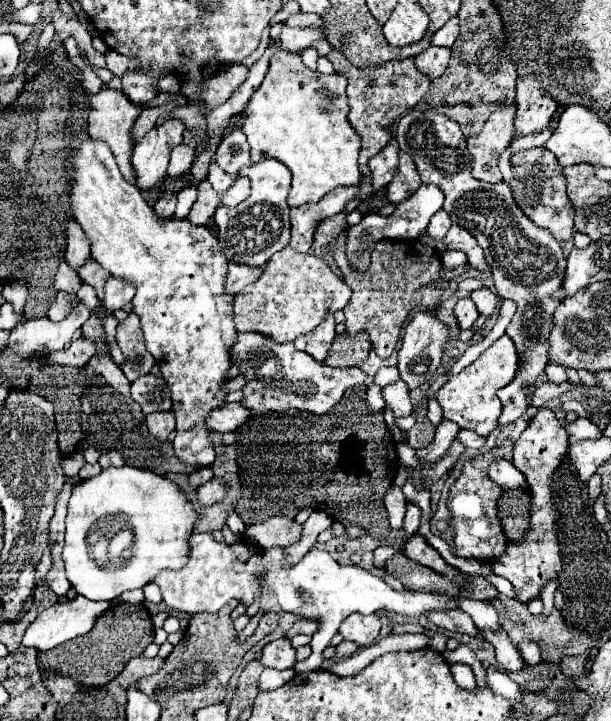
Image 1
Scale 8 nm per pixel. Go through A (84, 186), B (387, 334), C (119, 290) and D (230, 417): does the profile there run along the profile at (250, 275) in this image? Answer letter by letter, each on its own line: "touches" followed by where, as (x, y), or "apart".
A: touches (226, 280)
B: apart
C: apart
D: apart

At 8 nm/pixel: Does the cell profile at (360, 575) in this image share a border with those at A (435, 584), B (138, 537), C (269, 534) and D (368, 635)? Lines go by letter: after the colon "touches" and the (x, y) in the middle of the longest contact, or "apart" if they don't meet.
A: touches (431, 591)
B: touches (184, 566)
C: touches (262, 547)
D: touches (353, 613)

